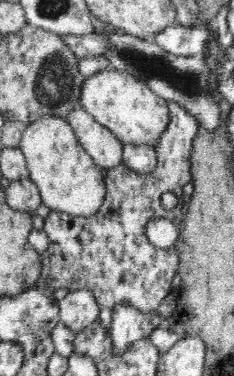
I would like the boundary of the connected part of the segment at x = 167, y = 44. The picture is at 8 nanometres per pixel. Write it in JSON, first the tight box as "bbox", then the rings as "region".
{"bbox":[151,25,210,57],"region":[[[179,25],[166,28],[151,40],[155,40],[156,45],[162,50],[174,56],[198,57],[206,50],[206,42],[210,38],[210,33],[204,28],[184,29]]]}

